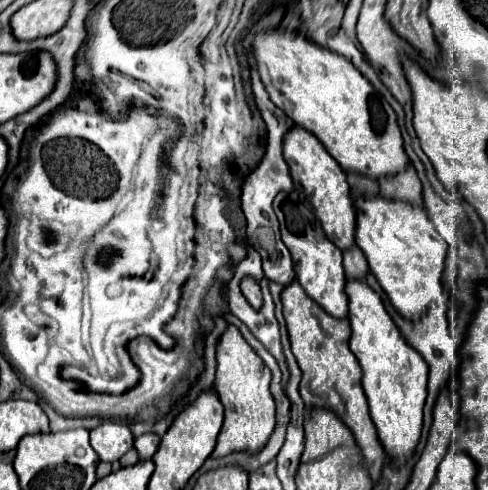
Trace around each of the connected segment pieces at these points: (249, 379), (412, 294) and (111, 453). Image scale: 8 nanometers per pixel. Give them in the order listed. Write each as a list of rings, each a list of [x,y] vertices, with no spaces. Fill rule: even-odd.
[[[228,326],[228,330],[218,340],[218,372],[214,380],[214,392],[224,406],[224,424],[218,434],[218,444],[210,454],[212,458],[224,458],[230,452],[258,454],[268,444],[268,438],[276,424],[274,400],[268,386],[270,370],[246,344],[240,332],[234,326]]]
[[[360,198],[356,208],[356,244],[364,252],[370,270],[402,318],[416,322],[436,302],[442,290],[446,240],[436,232],[424,208],[384,198]]]
[[[102,424],[90,432],[90,446],[102,462],[114,462],[134,446],[130,430],[122,424]]]

